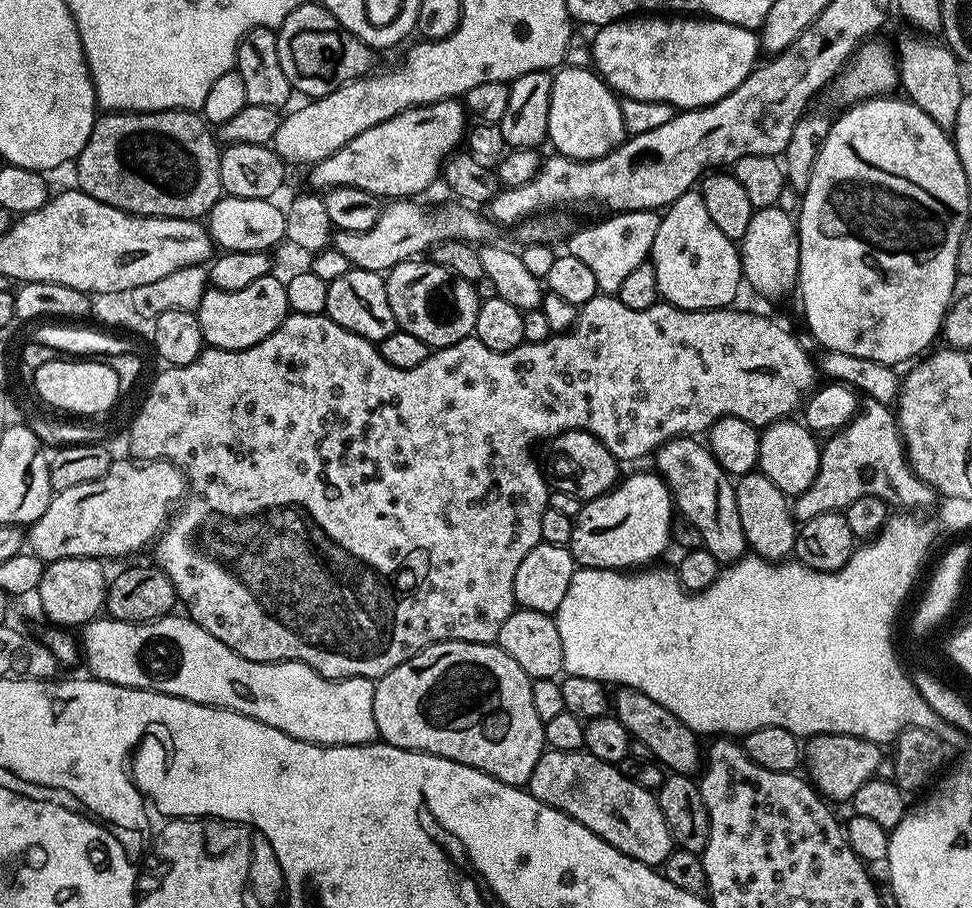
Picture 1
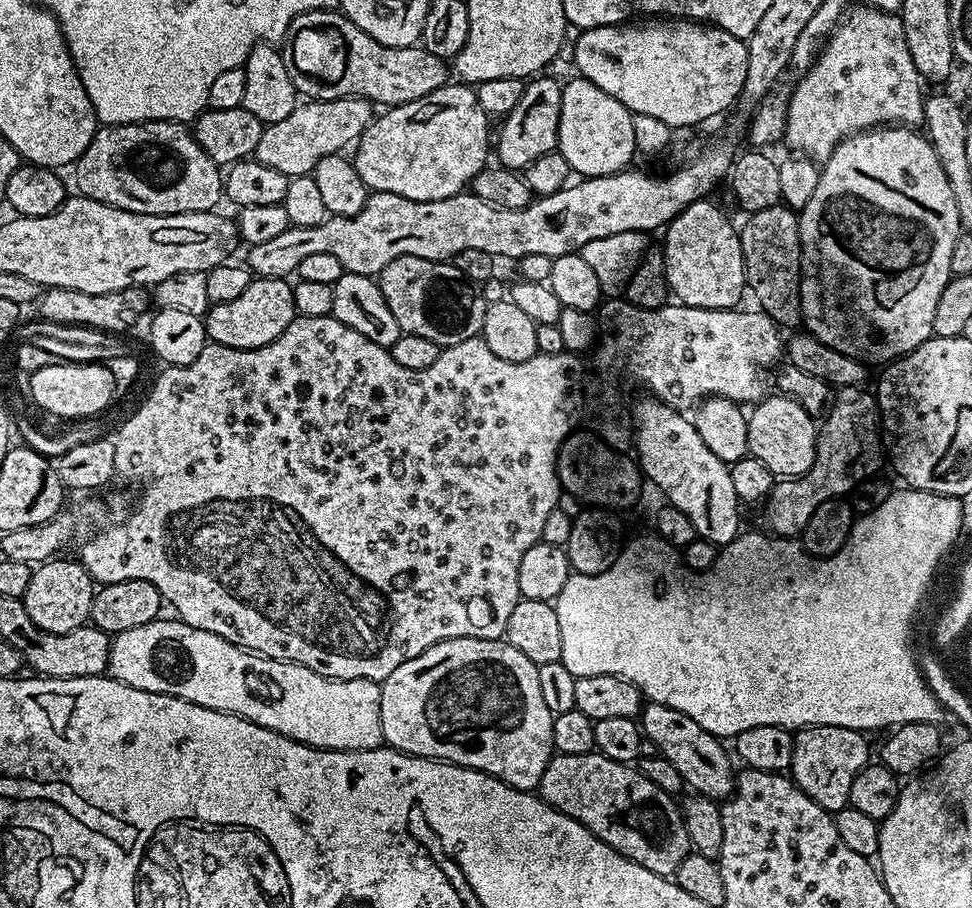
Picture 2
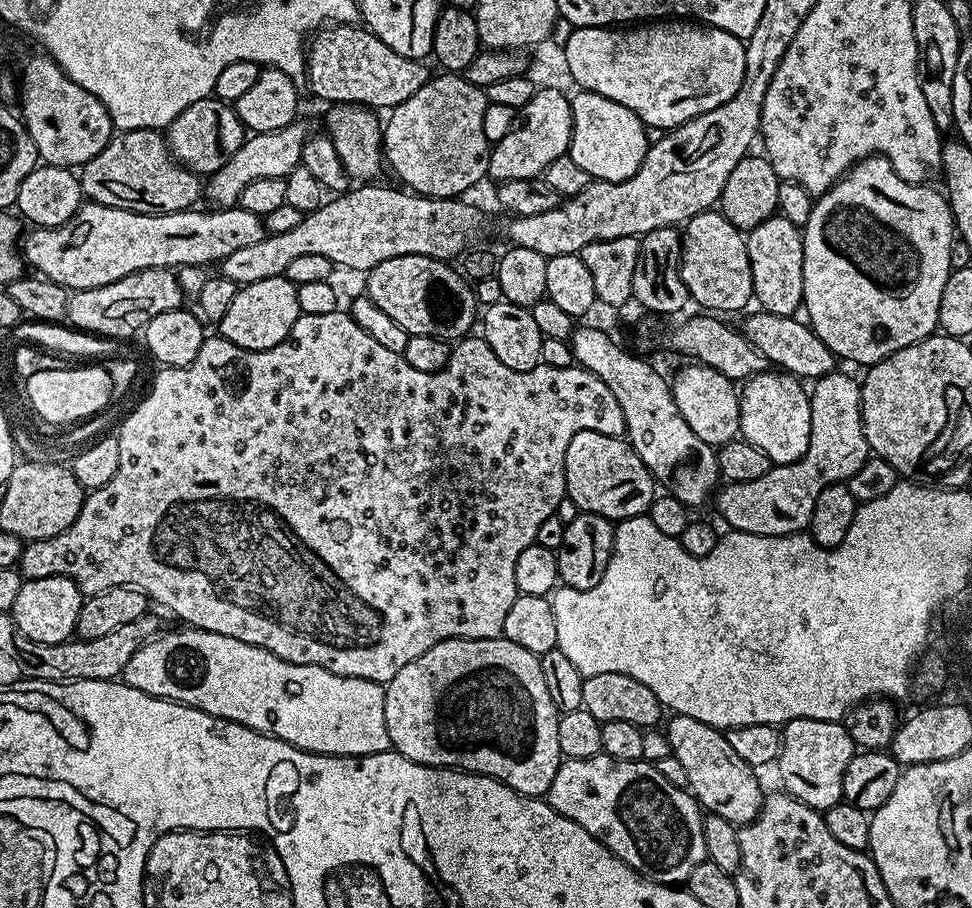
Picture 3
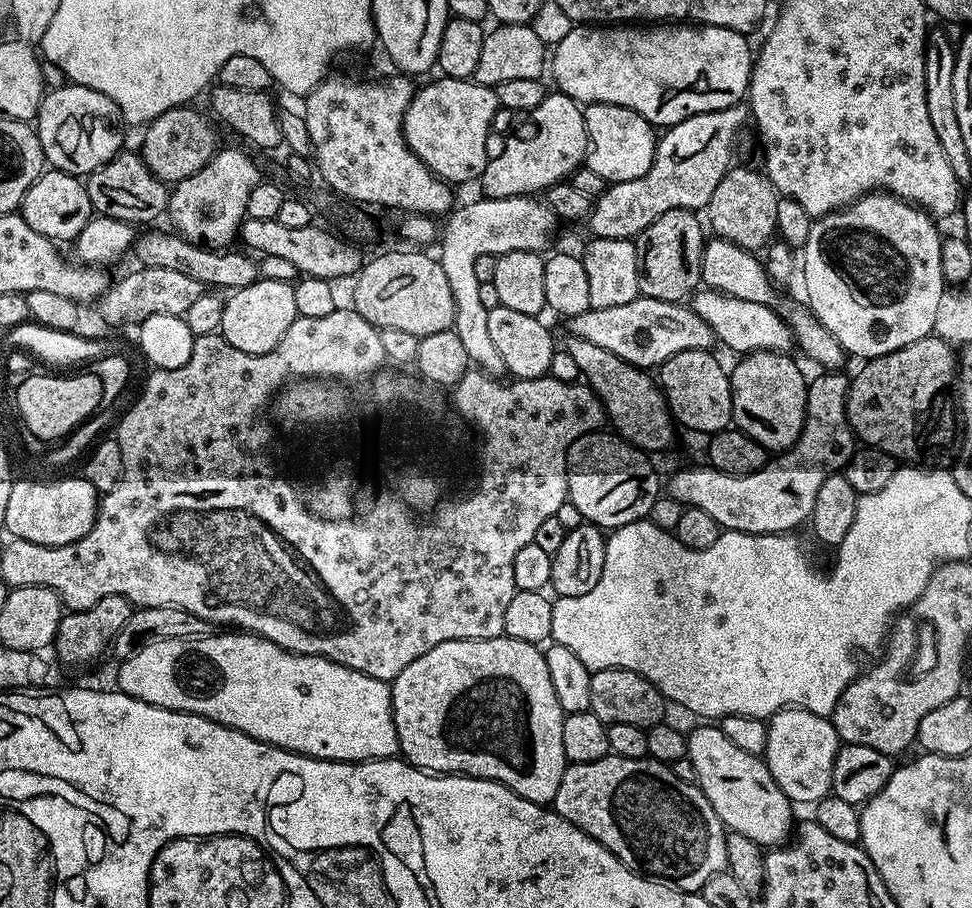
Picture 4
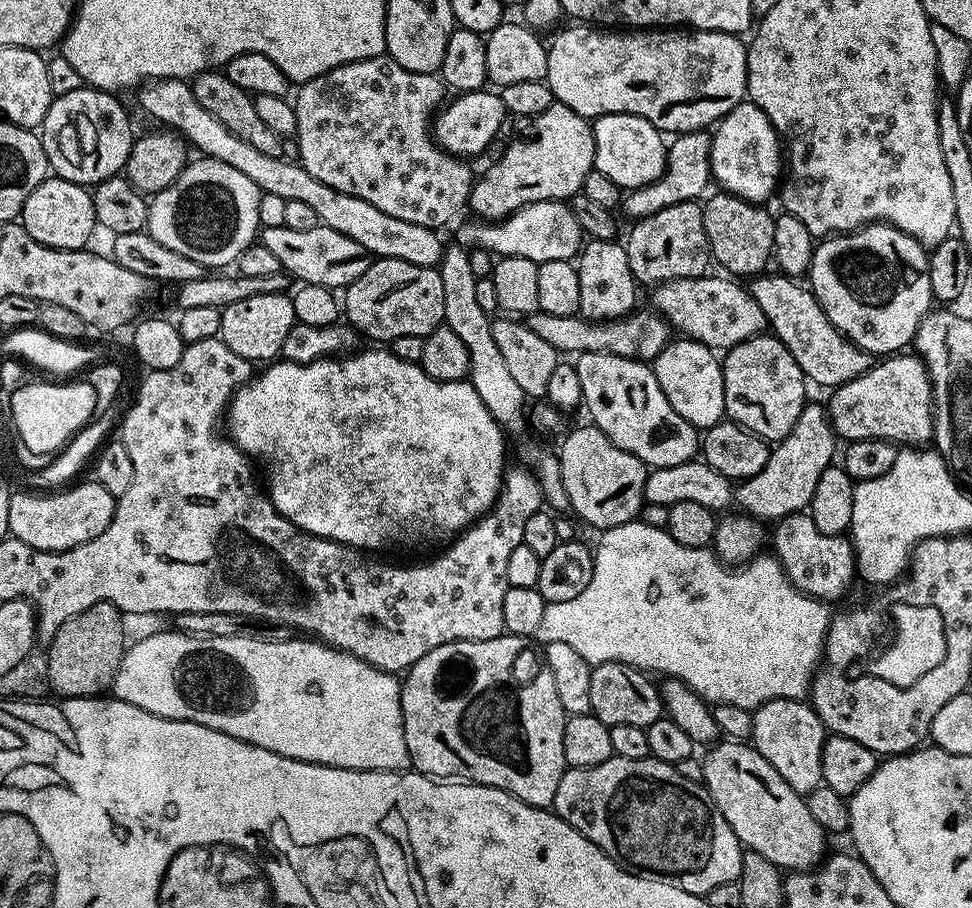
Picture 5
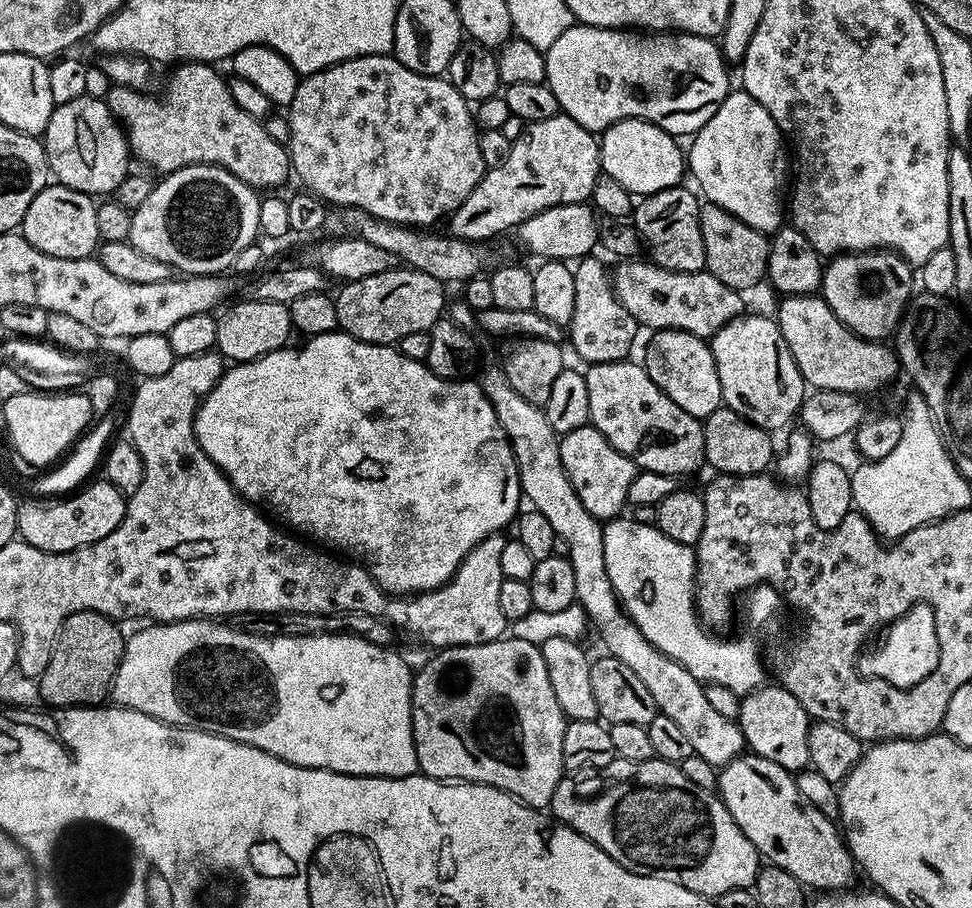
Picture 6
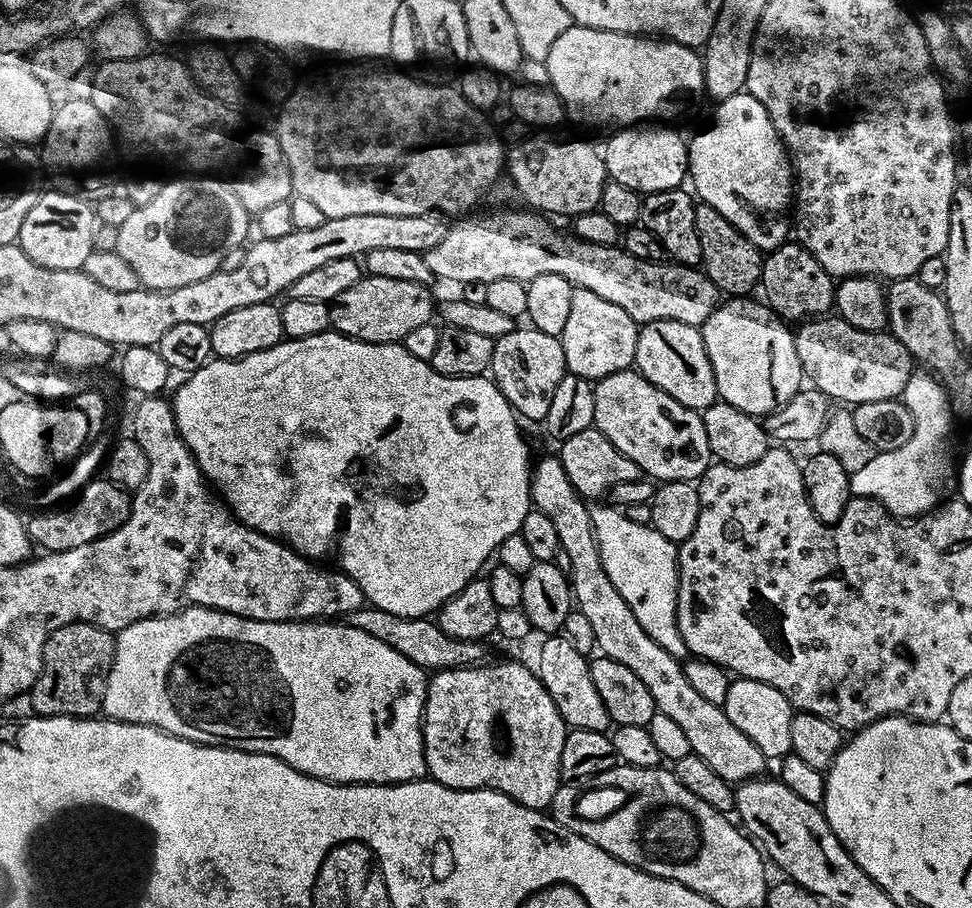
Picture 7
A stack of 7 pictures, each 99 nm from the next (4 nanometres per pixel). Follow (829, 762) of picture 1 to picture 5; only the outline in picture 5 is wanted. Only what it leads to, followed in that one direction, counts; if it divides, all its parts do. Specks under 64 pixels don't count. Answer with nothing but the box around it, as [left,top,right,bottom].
[752,698,826,794]

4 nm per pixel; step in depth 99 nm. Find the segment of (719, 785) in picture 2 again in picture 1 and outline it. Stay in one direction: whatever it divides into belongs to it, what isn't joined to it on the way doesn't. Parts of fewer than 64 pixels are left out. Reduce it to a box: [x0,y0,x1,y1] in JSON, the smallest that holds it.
[610,686,702,774]

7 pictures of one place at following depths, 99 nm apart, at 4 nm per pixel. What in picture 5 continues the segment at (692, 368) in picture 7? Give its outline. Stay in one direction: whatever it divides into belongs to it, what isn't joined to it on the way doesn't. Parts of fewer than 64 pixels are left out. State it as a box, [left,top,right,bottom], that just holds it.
[650,338,725,430]

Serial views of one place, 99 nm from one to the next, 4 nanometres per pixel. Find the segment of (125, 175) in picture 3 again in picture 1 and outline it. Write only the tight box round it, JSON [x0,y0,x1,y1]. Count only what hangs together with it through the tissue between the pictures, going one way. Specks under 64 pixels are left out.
[74,110,222,220]

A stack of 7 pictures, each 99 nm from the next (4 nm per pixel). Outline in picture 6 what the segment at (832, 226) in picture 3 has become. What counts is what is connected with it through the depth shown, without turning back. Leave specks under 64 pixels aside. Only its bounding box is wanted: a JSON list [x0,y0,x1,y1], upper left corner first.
[822,252,914,341]

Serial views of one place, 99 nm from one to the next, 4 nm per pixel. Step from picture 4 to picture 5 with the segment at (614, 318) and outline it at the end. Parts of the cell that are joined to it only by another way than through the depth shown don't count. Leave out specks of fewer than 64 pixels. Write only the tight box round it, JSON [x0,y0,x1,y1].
[526,310,670,362]

